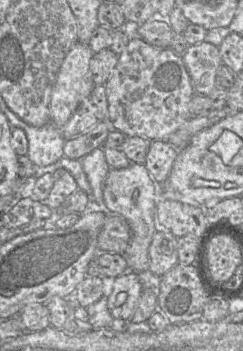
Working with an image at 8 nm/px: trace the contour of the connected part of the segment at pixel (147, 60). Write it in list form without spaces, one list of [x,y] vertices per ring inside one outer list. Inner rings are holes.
[[[131,38],[126,49],[118,56],[118,63],[105,89],[108,119],[113,128],[128,137],[141,137],[150,141],[166,141],[190,119],[190,102],[195,95],[182,55],[172,49],[156,48],[141,38]]]

